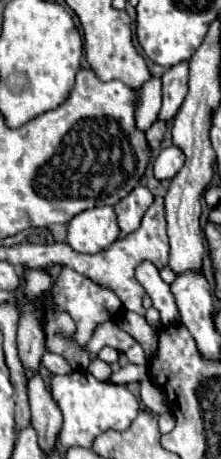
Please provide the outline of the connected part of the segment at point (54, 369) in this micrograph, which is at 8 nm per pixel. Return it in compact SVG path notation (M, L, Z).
M47 351L47 353L41 357L41 363L43 363L51 373L55 373L55 375L65 375L65 373L73 371L71 365L69 365L61 355L51 353L51 351Z

